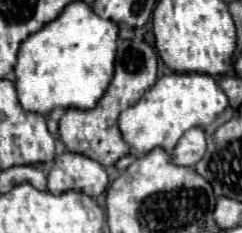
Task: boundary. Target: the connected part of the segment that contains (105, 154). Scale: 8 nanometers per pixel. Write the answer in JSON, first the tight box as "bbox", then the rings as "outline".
{"bbox":[59,38,157,166],"outline":[[[135,38],[135,40],[119,40],[117,48],[117,60],[115,60],[115,76],[103,94],[103,98],[97,102],[93,110],[79,110],[79,108],[67,108],[59,122],[59,138],[65,142],[67,150],[89,156],[97,160],[103,166],[115,164],[119,158],[127,156],[131,152],[129,144],[123,140],[121,130],[117,126],[117,118],[121,110],[127,106],[133,106],[157,80],[157,54],[155,50]]]}

